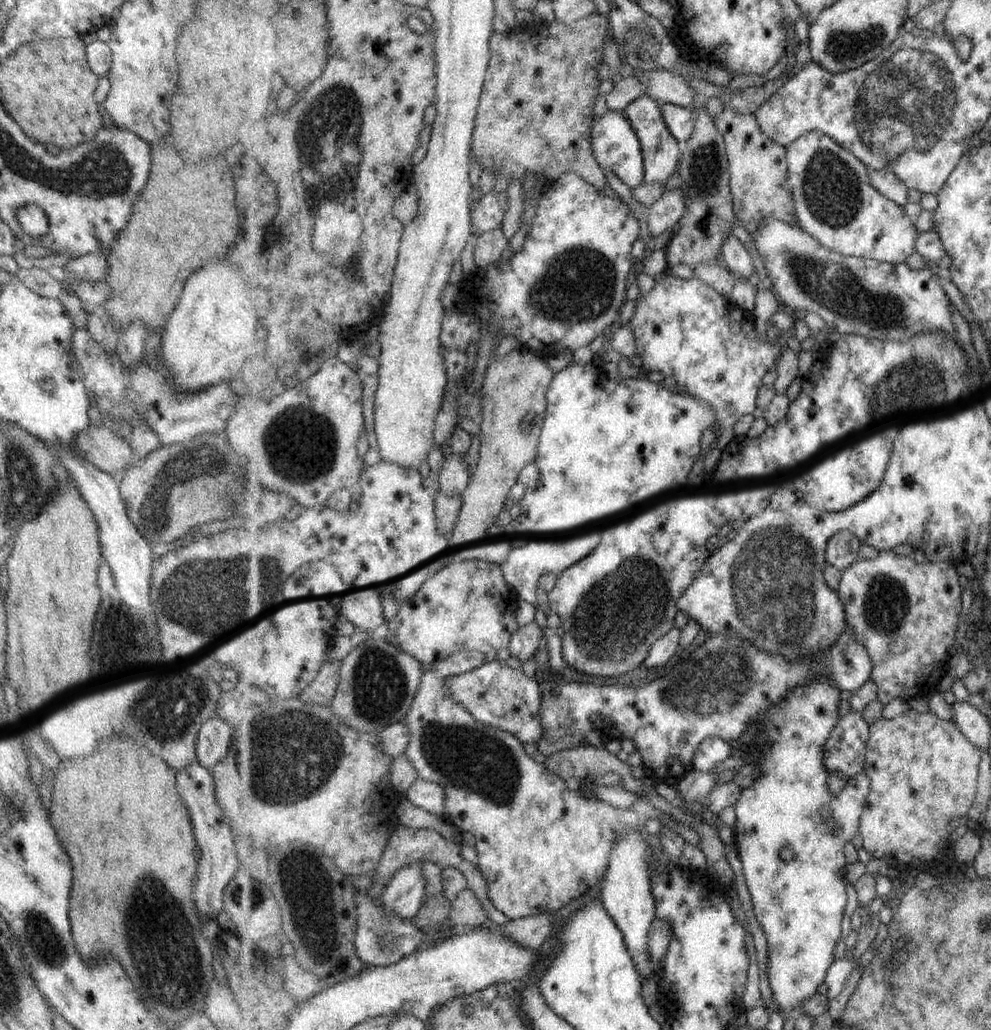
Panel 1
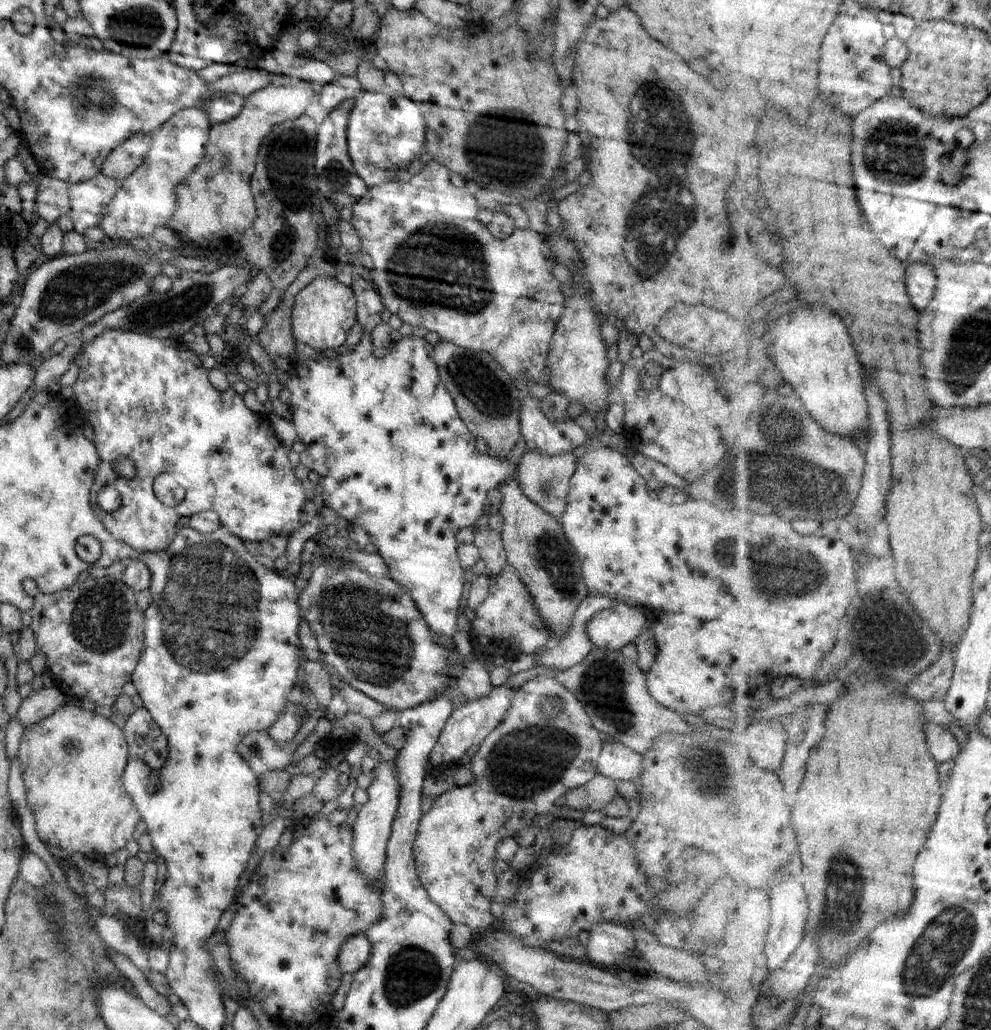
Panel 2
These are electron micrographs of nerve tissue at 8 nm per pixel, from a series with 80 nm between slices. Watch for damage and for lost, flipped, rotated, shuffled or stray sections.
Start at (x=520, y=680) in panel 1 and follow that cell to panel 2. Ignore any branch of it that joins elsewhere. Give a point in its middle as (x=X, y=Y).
(x=467, y=727)

